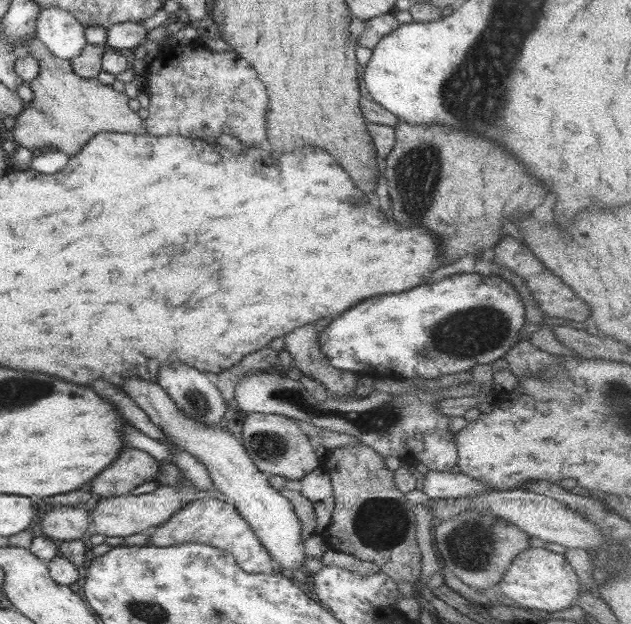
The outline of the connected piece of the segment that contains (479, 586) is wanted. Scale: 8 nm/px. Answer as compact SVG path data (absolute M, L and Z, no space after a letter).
M469 509L440 522L434 528L432 542L441 566L448 567L464 585L478 591L496 588L512 558L529 547L528 535L513 523Z

